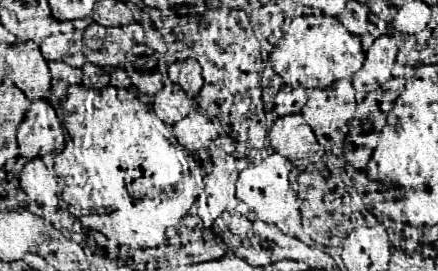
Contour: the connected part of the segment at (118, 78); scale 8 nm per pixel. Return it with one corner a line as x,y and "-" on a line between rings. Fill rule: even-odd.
121,66
113,70
113,74
111,74
111,84
113,84
115,88
125,88
125,90
129,90
129,88
131,88
129,76
127,76
127,72
125,72

